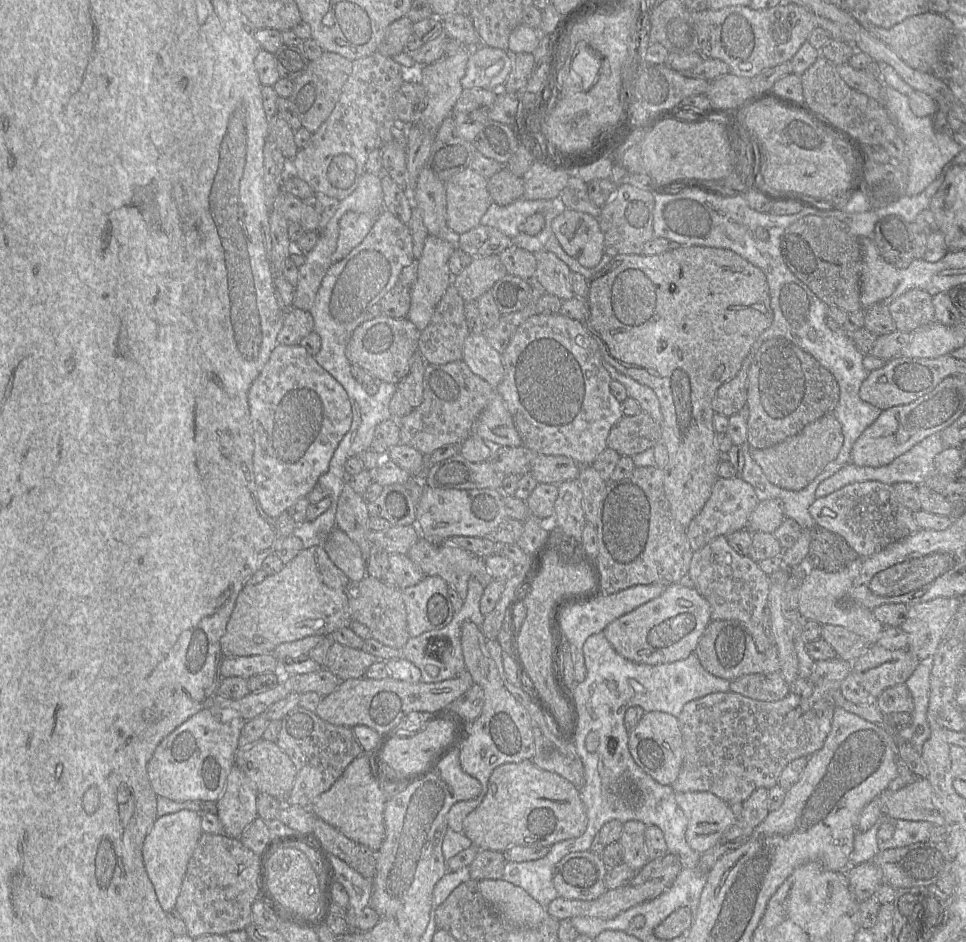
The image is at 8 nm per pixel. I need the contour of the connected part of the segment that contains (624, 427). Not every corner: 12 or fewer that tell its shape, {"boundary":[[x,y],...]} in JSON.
{"boundary":[[648,413],[622,416],[607,447],[632,457],[661,442]]}

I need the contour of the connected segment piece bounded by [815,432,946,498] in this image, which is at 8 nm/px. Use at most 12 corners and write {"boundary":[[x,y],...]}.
{"boundary":[[941,432],[881,467],[849,462],[819,484],[815,497],[879,481],[924,484],[946,446]]}

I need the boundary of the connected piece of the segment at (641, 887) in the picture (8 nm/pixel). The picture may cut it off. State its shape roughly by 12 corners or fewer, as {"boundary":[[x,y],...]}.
{"boundary":[[667,853],[650,859],[624,886],[594,900],[558,896],[547,912],[613,919],[656,898],[682,865]]}

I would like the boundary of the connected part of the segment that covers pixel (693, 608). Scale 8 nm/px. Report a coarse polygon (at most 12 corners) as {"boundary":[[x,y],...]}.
{"boundary":[[673,583],[602,631],[625,659],[694,653],[711,606]]}

